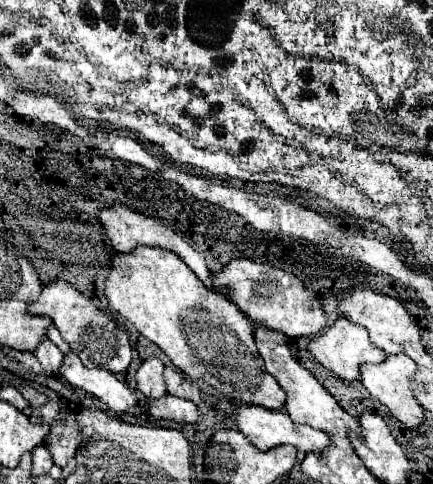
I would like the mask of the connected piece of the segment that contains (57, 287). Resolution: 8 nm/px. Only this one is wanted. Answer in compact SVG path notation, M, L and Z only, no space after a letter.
M57 280L43 288L41 296L29 304L29 312L37 312L41 316L49 316L63 340L71 344L71 350L81 358L87 368L105 368L109 372L125 372L131 364L131 344L129 336L117 322L103 310L99 310L93 302L89 302L81 292L77 292L71 284Z

